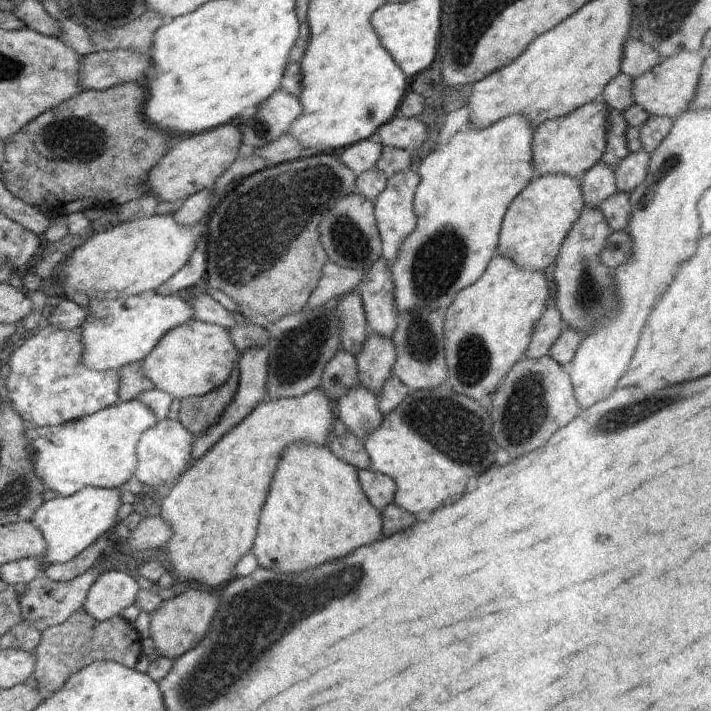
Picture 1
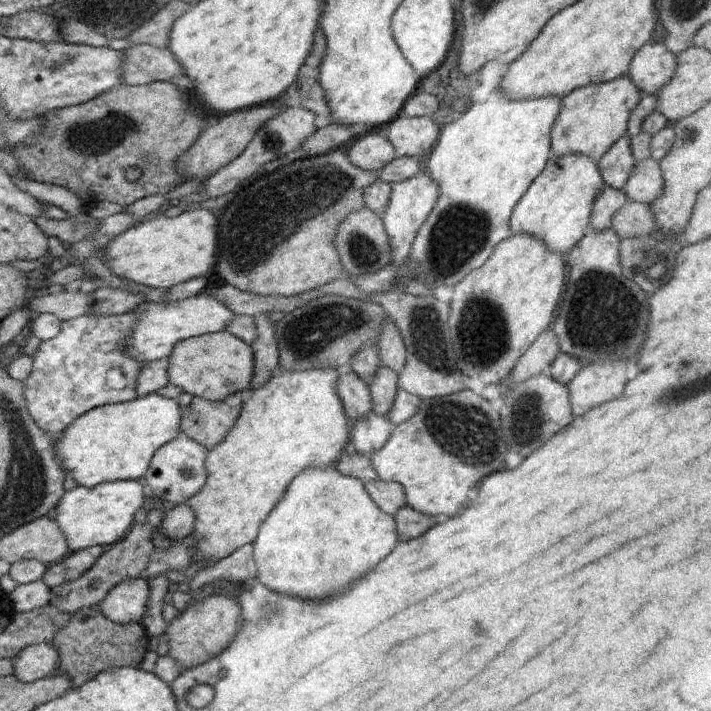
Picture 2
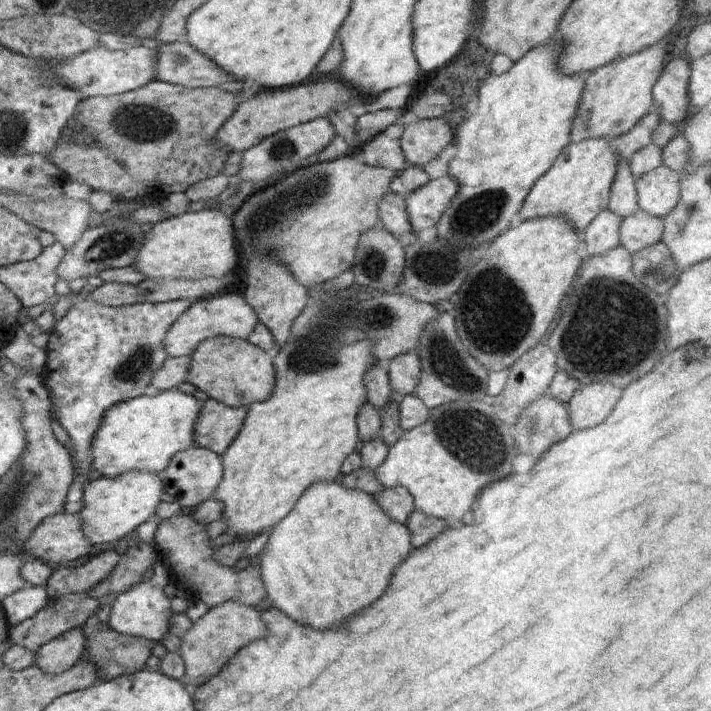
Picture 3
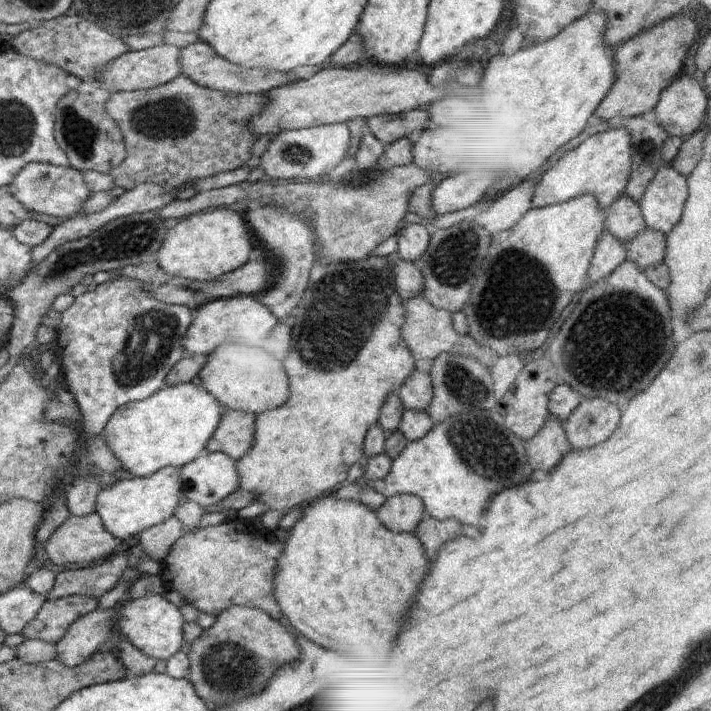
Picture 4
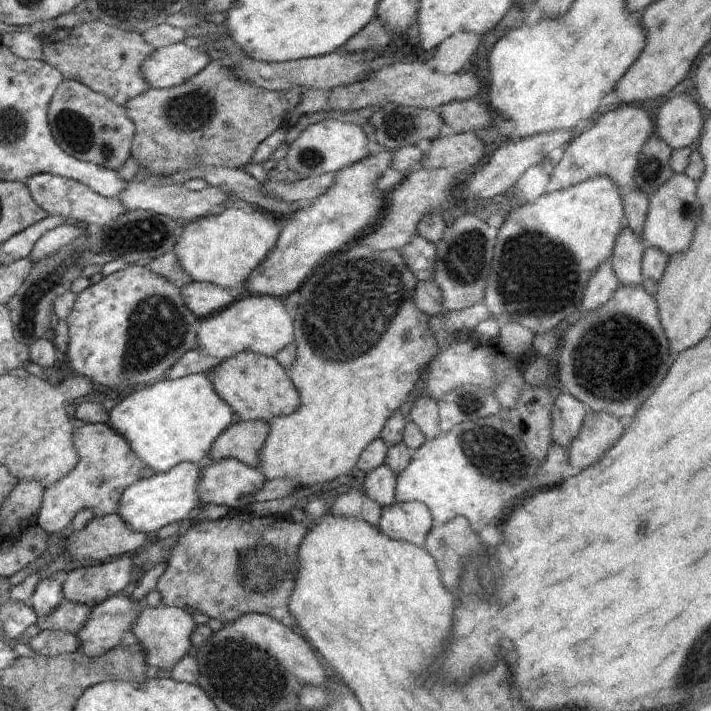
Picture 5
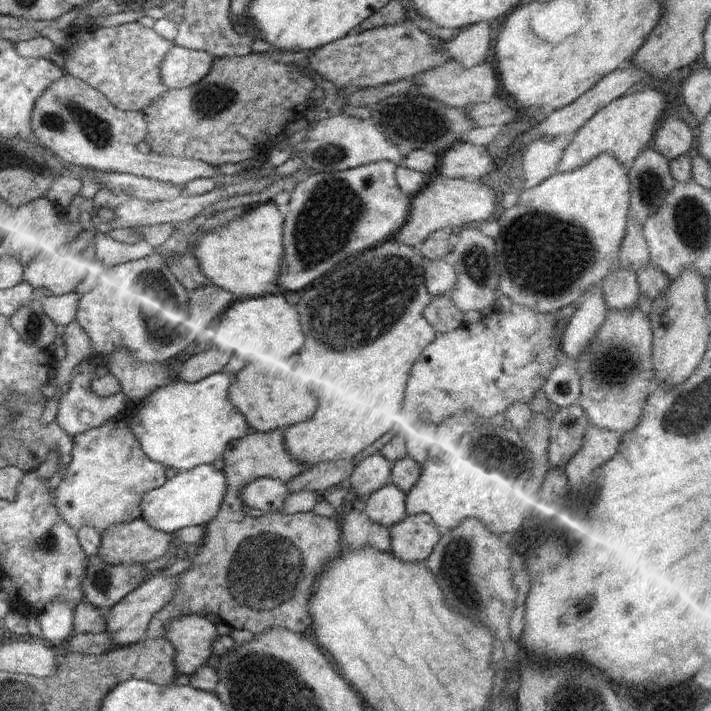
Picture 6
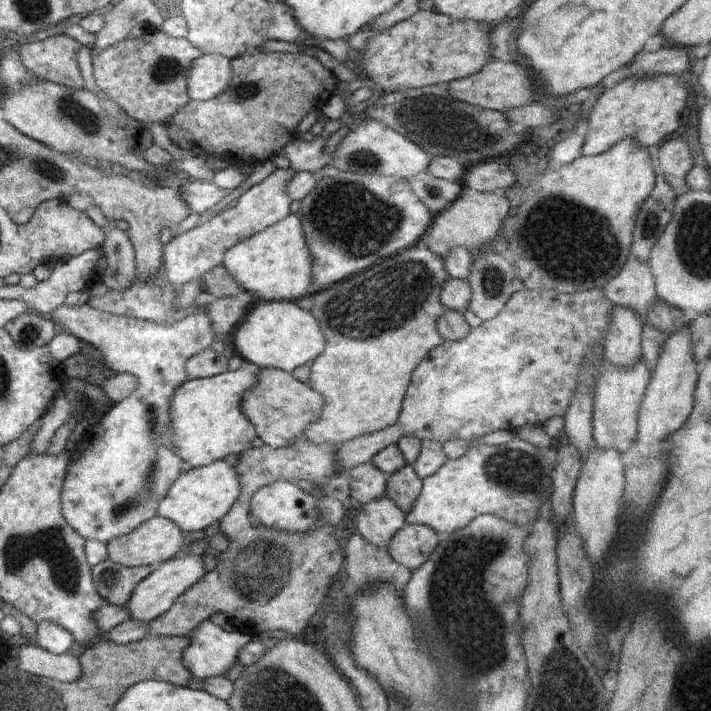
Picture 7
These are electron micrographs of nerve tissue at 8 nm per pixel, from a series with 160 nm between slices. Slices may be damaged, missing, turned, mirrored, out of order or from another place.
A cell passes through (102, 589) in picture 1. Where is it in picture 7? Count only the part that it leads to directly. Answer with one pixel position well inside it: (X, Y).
(211, 652)

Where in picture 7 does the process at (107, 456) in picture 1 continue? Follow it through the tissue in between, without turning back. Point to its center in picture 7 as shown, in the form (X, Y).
(207, 424)

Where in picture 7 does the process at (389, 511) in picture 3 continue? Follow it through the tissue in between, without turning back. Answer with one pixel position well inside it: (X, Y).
(412, 546)

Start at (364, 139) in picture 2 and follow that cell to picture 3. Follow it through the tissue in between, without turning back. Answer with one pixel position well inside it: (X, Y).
(382, 152)

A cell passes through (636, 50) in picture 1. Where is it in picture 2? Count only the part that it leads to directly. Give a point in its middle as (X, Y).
(653, 66)

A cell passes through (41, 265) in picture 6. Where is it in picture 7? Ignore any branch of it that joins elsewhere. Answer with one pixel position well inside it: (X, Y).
(76, 275)

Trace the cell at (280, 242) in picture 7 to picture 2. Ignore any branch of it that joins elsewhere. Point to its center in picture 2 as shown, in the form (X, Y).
(164, 251)

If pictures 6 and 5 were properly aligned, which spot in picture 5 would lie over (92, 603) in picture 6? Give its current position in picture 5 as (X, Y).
(88, 601)

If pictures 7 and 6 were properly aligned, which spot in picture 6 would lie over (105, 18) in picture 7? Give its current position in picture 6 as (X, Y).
(101, 16)

